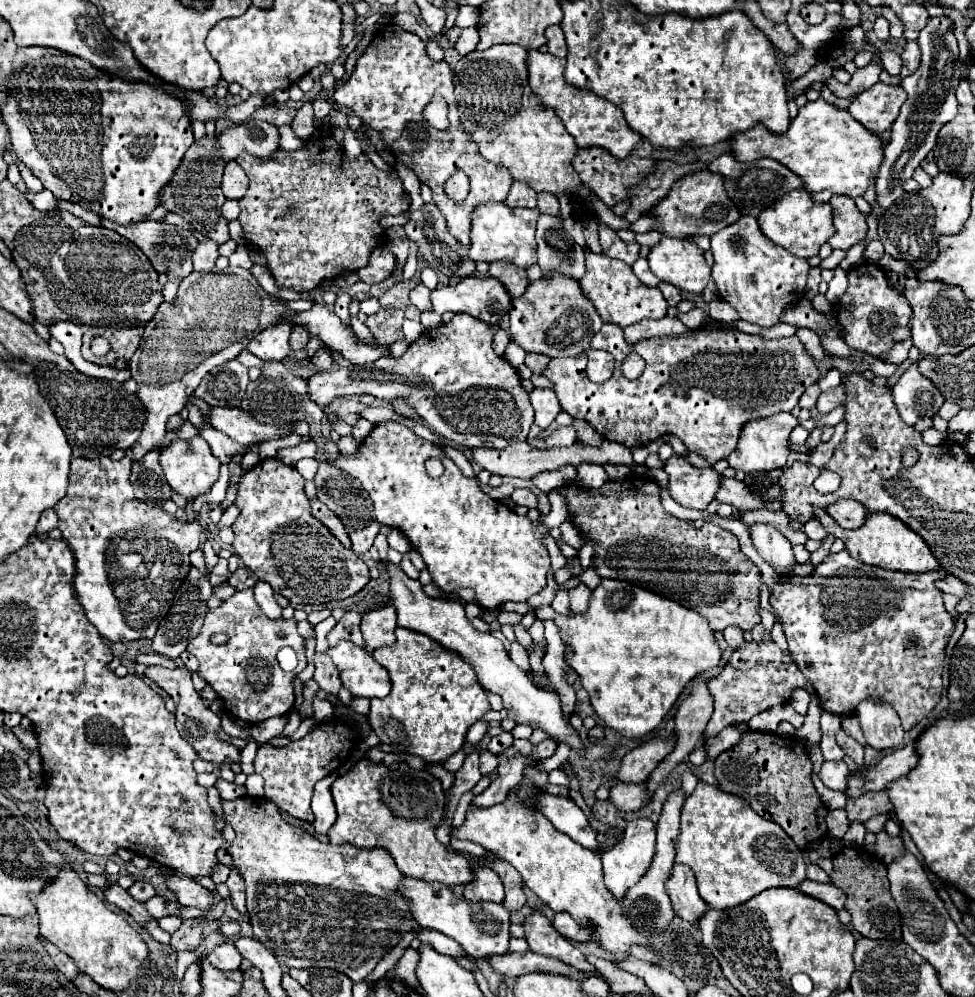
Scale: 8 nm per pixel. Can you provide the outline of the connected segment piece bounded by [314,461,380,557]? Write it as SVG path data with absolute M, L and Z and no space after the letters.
M328 461L320 463L314 483L316 483L316 497L344 523L348 537L352 541L352 551L356 553L356 557L362 557L372 547L374 537L380 533L380 523L372 519L372 501L368 499L368 493L364 491L364 487L360 487L360 483L356 483L356 479L344 475L338 467L332 467Z

